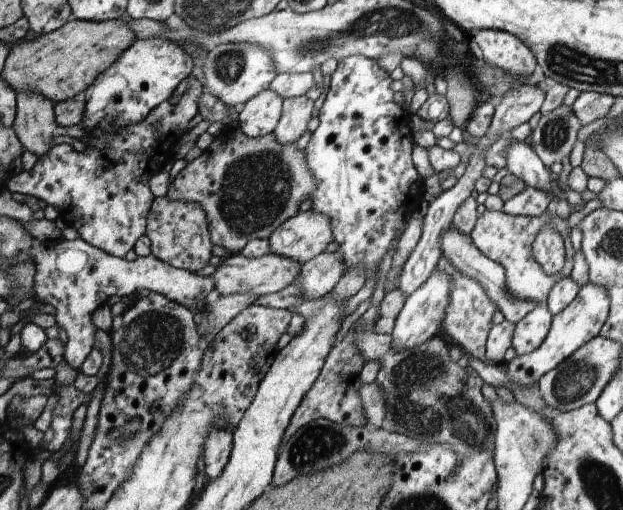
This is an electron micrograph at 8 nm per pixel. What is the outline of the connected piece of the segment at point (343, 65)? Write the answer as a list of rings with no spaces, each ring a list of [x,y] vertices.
[[[354,55],[338,62],[336,71],[332,73],[332,76],[327,79],[327,88],[325,94],[321,98],[320,113],[318,113],[318,119],[320,125],[314,133],[306,137],[303,142],[303,148],[306,153],[306,165],[310,167],[314,179],[316,179],[316,191],[312,193],[310,199],[313,202],[312,211],[318,211],[318,213],[324,213],[330,217],[332,221],[332,235],[334,235],[334,241],[339,245],[336,253],[344,255],[344,265],[346,269],[350,269],[352,265],[364,265],[364,271],[366,271],[366,279],[374,275],[376,283],[380,281],[380,266],[383,261],[383,257],[391,250],[391,246],[398,241],[398,237],[403,233],[407,226],[409,217],[416,211],[419,206],[419,194],[423,192],[424,180],[416,172],[416,165],[412,160],[412,153],[414,151],[415,142],[413,139],[412,129],[410,129],[410,117],[409,113],[405,112],[401,105],[395,103],[394,91],[390,88],[393,80],[390,78],[390,73],[384,71],[380,65],[377,65],[376,60],[369,59],[364,55]]]

